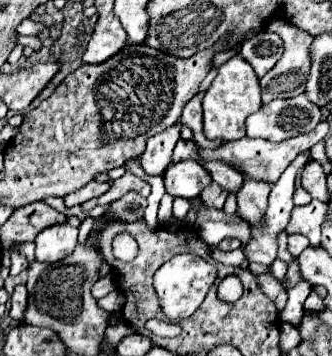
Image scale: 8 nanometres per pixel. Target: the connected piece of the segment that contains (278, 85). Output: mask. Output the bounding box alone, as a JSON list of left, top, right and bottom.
[261,19,313,105]

